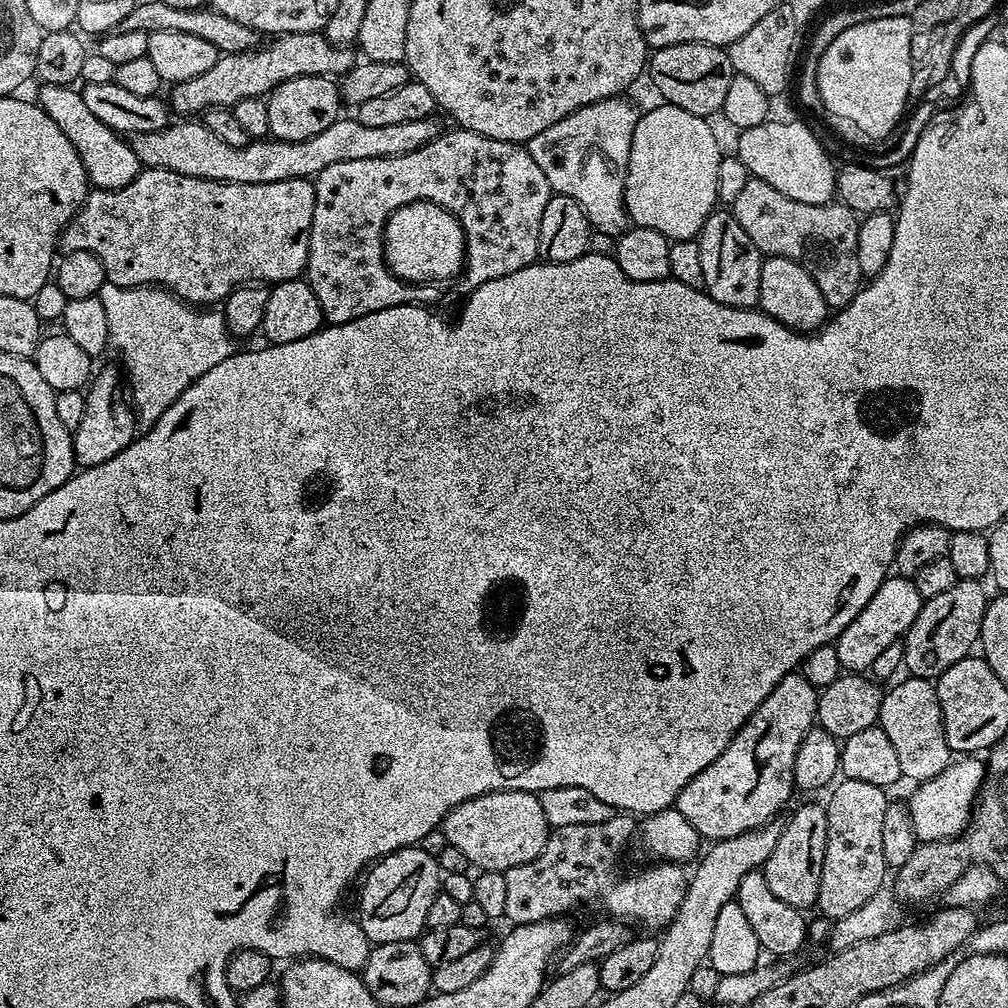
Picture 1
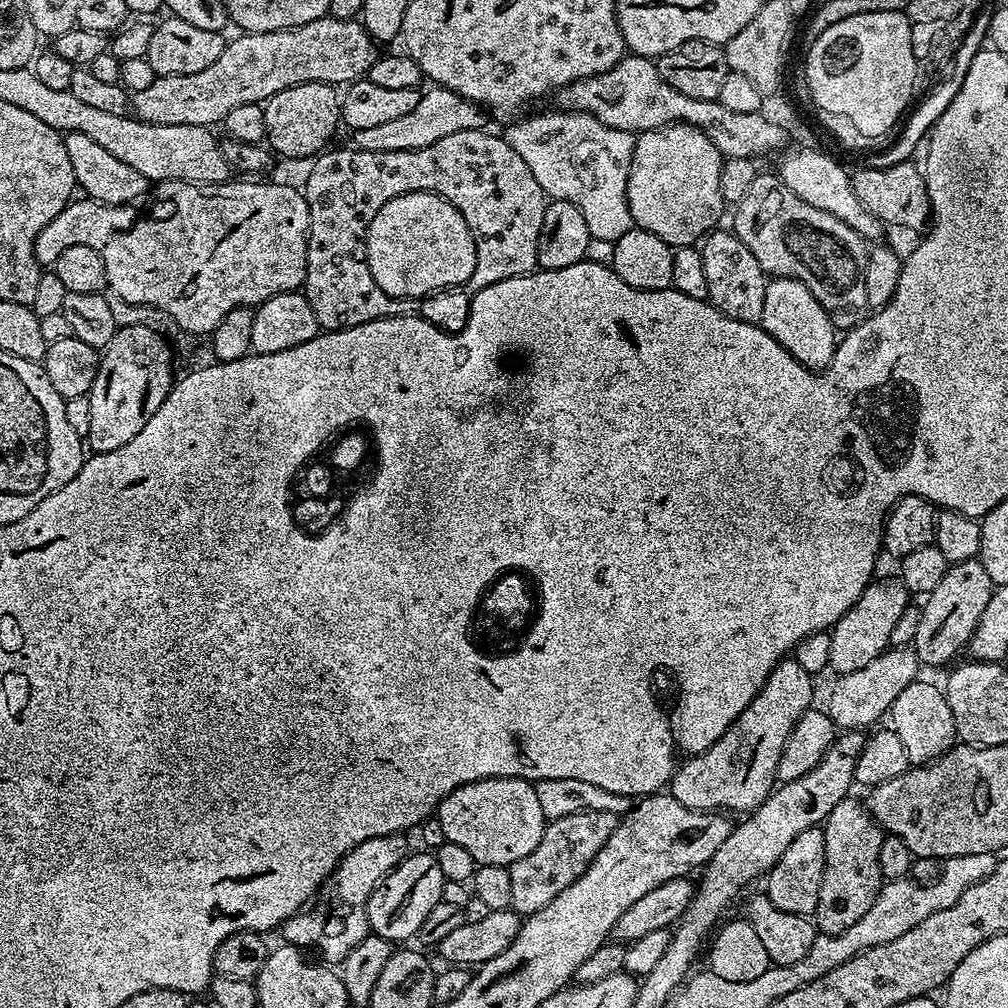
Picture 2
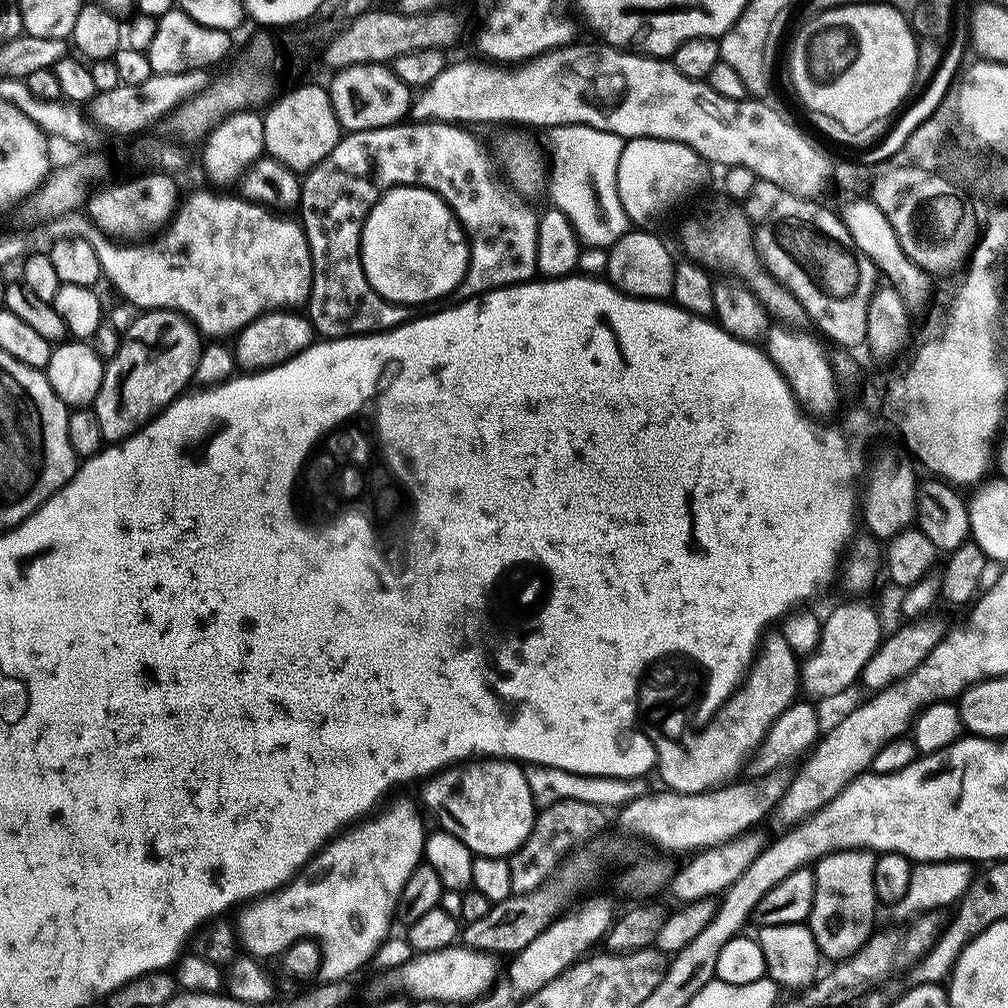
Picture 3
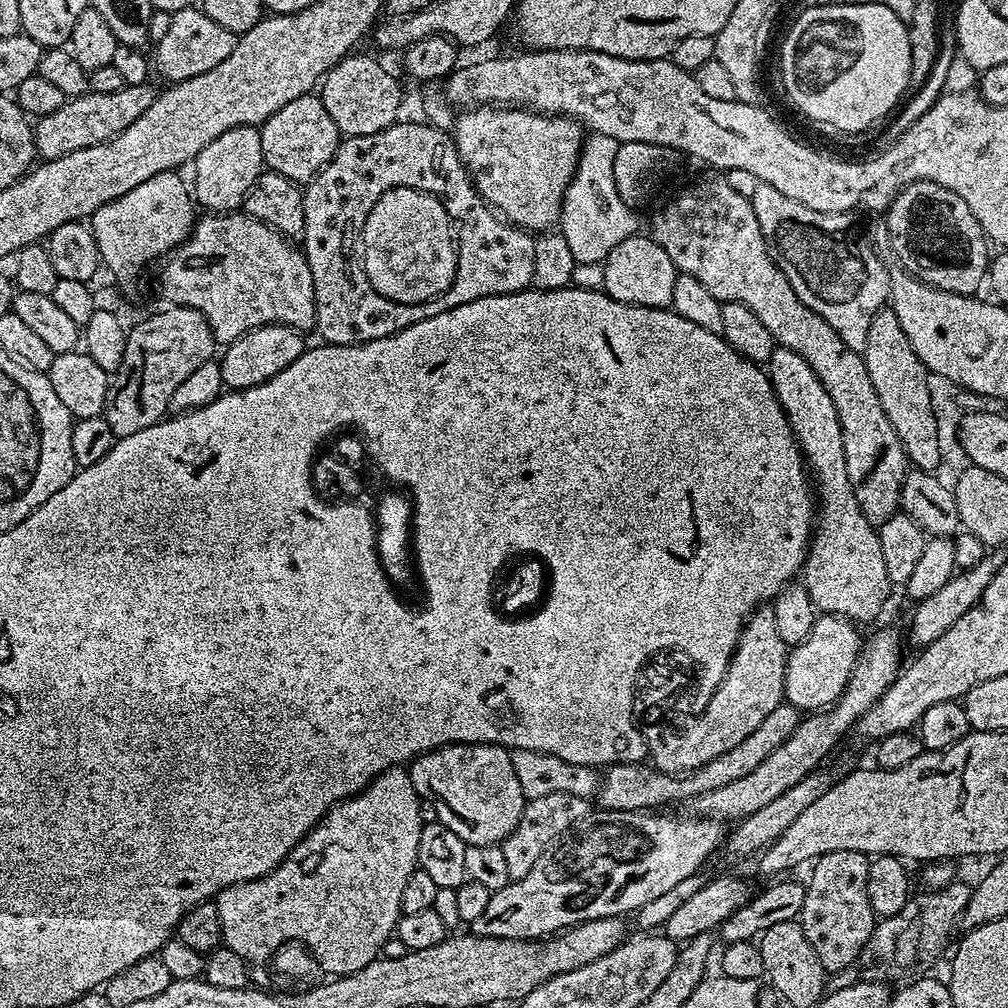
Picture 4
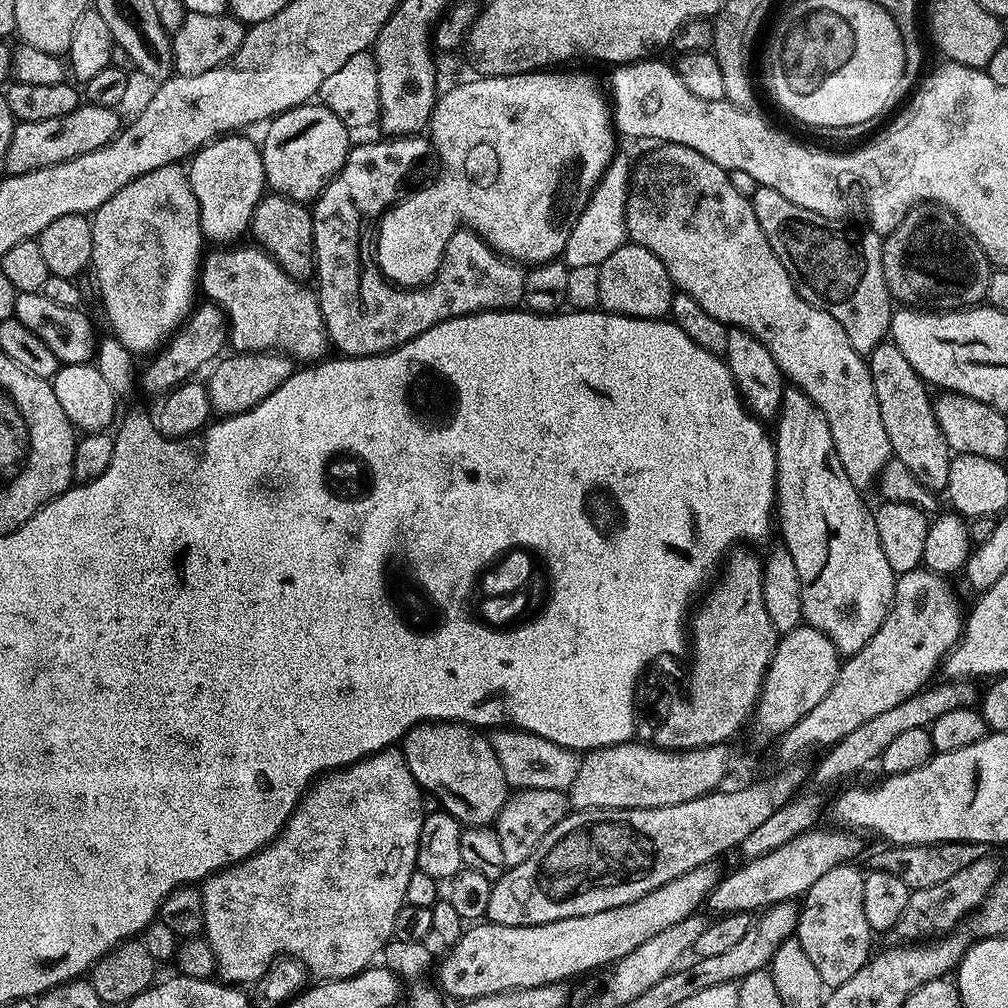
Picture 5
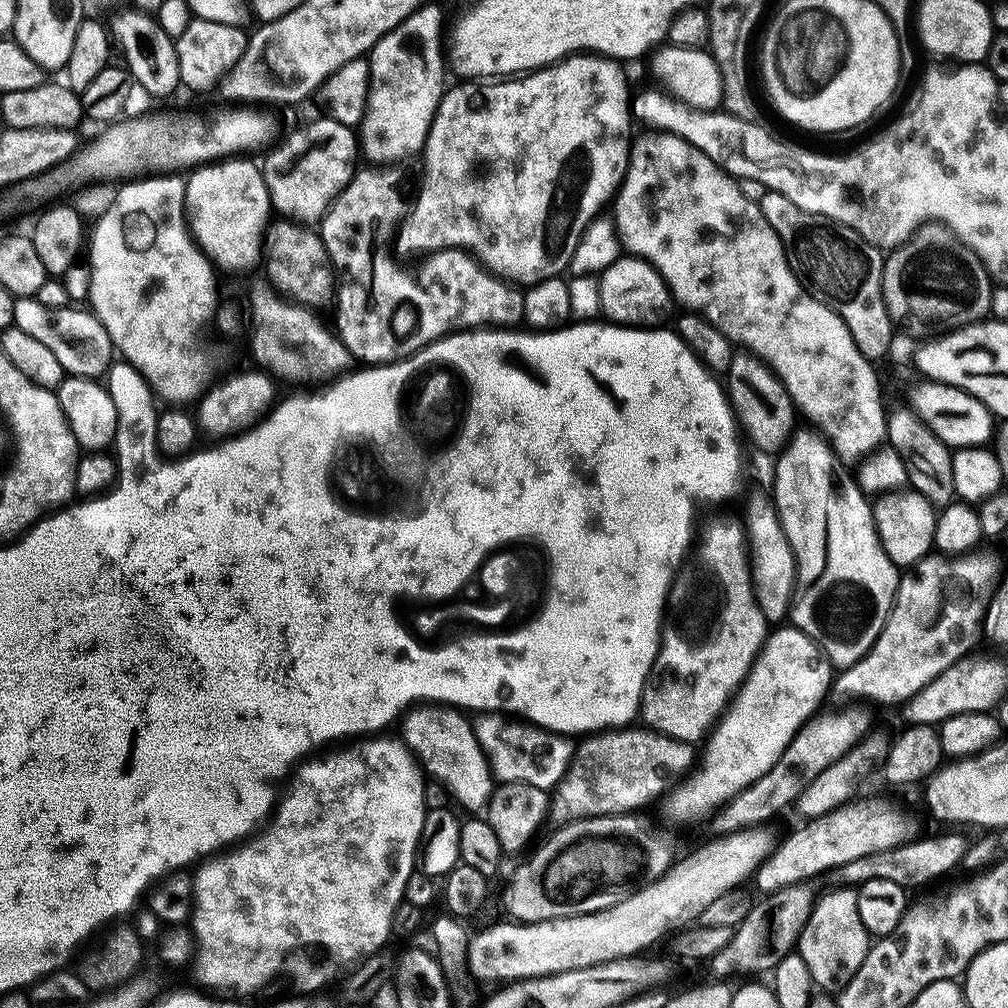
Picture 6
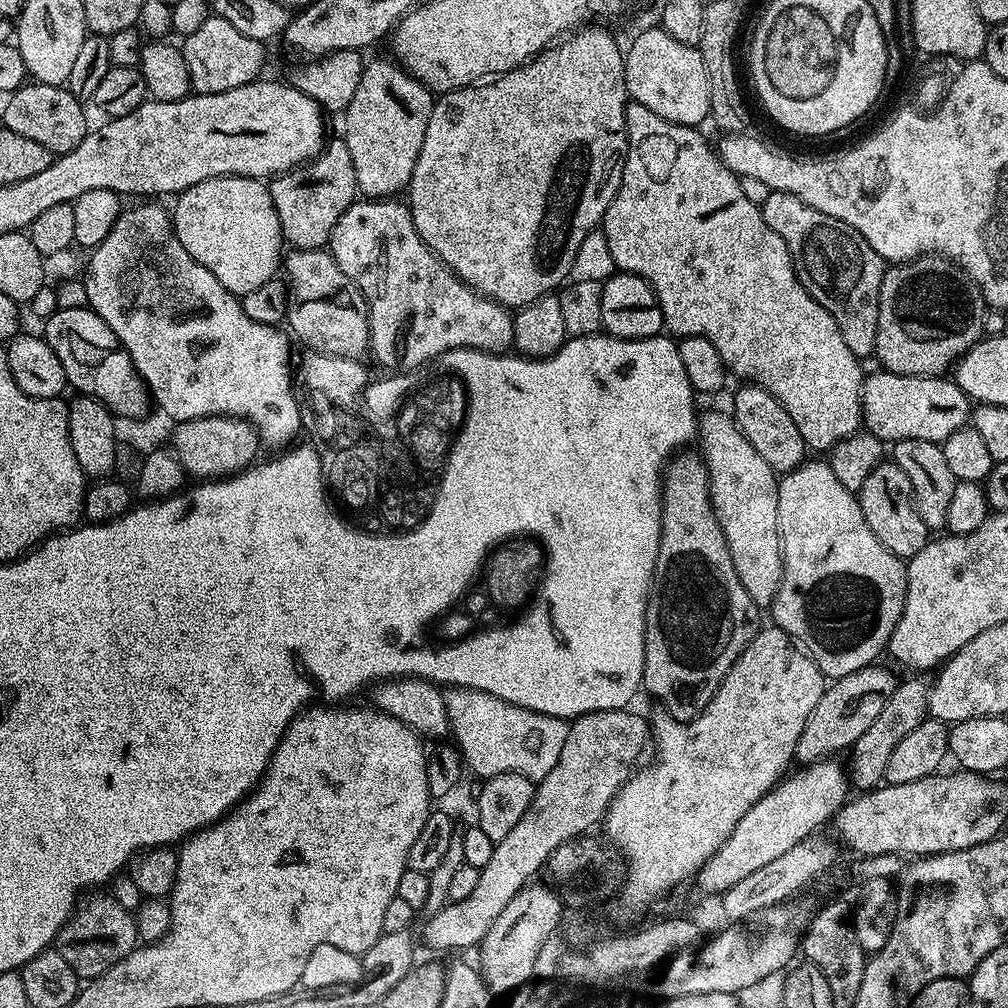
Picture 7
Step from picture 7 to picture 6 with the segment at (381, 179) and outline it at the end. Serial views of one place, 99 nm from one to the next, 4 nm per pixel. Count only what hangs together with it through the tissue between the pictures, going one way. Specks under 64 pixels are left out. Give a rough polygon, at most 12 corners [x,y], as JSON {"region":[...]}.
{"region":[[440,8],[372,47],[365,161],[423,153],[445,94]]}

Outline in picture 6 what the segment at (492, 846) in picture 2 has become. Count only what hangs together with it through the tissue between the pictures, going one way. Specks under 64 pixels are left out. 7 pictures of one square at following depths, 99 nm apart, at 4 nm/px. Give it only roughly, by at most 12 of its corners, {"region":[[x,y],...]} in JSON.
{"region":[[409,707],[402,739],[423,771],[476,814],[494,777],[473,721]]}

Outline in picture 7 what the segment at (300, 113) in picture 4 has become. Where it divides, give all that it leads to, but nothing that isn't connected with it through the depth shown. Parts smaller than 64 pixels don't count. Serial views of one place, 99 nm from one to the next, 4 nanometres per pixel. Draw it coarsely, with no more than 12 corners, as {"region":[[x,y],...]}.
{"region":[[343,139],[270,184],[284,239],[323,249],[357,199]]}

